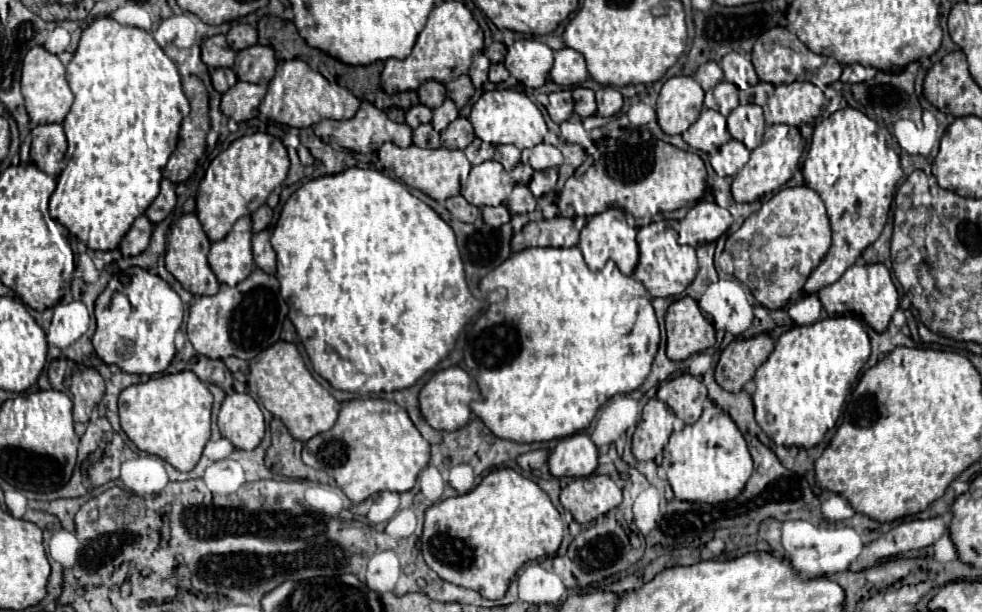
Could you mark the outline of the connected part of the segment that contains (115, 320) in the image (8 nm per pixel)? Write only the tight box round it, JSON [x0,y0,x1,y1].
[92,267,184,375]

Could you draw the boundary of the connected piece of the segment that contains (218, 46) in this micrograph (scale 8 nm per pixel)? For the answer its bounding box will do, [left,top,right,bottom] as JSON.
[202,35,236,67]

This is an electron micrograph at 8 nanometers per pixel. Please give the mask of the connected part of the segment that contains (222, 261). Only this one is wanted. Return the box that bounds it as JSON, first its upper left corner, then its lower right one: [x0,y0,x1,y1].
[208,217,254,285]

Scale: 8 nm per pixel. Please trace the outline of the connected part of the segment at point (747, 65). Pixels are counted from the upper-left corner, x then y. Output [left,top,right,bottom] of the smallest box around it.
[720,51,758,89]

